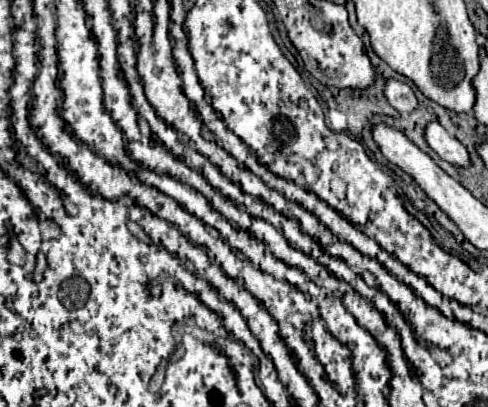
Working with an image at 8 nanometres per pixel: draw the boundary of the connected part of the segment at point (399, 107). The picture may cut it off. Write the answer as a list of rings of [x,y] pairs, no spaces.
[[[386,79],[384,81],[384,95],[386,95],[388,103],[398,113],[410,113],[418,105],[418,101],[416,101],[410,85],[402,83],[402,81],[396,81],[396,79]]]

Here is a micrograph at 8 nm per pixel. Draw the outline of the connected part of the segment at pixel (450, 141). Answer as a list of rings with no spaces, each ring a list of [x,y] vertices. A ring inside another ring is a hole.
[[[430,121],[426,125],[424,139],[430,145],[430,149],[436,151],[438,157],[442,157],[444,161],[448,161],[456,167],[466,167],[466,163],[470,163],[466,147],[456,137],[446,133],[446,129],[438,121]]]

